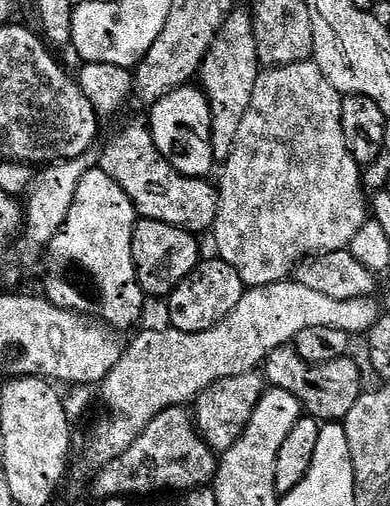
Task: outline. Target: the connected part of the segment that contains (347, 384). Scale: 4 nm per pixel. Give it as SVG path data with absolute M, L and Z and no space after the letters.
M288 345L269 352L266 363L262 364L261 374L271 387L285 389L285 393L293 393L293 397L297 397L297 401L310 418L323 423L333 423L342 420L348 407L357 405L357 401L365 393L363 371L353 359L348 357L328 363L311 364L305 361L305 357L301 357L301 353L297 353L294 345Z

